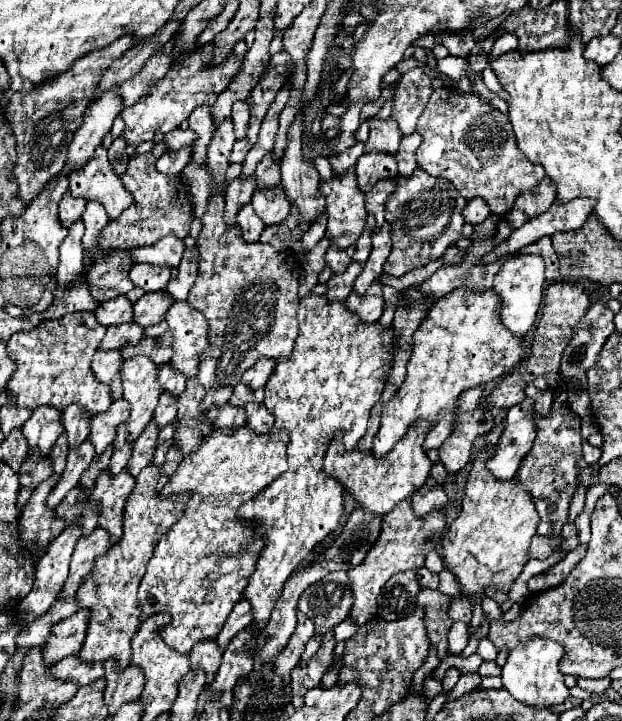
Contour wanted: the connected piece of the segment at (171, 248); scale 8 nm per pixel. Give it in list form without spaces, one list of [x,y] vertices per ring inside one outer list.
[[[165,236],[165,240],[159,240],[153,246],[143,246],[143,248],[131,248],[129,256],[133,258],[135,264],[153,264],[153,266],[169,266],[177,268],[181,258],[183,258],[185,246],[181,240],[175,236]]]

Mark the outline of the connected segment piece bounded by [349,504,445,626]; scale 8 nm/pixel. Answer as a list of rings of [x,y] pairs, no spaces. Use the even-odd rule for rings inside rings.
[[[401,504],[397,512],[389,512],[389,516],[381,524],[379,538],[367,550],[365,560],[349,570],[349,588],[353,596],[353,606],[349,612],[349,620],[355,626],[365,626],[375,614],[377,594],[381,592],[383,584],[397,572],[405,570],[419,570],[425,564],[425,556],[439,546],[439,540],[445,532],[445,516],[441,510],[431,512],[425,520],[415,520],[411,504]]]

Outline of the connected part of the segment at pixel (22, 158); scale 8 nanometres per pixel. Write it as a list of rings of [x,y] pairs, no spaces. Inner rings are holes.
[[[115,40],[113,44],[109,44],[109,48],[101,48],[77,60],[77,64],[73,64],[69,72],[57,76],[53,84],[43,84],[41,88],[35,88],[25,96],[17,96],[17,100],[13,100],[13,106],[5,110],[17,148],[15,174],[11,176],[11,180],[17,184],[17,198],[25,206],[37,198],[37,194],[45,188],[45,182],[49,182],[51,176],[61,172],[69,140],[79,128],[89,100],[95,96],[101,72],[105,72],[105,68],[109,68],[109,64],[117,60],[117,56],[125,54],[125,50],[129,50],[129,40]]]

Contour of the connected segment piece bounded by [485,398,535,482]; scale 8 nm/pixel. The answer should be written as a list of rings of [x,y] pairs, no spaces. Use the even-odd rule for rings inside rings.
[[[525,398],[523,402],[511,406],[503,420],[505,428],[485,464],[499,482],[509,482],[515,476],[521,458],[529,452],[535,440],[533,400]]]

